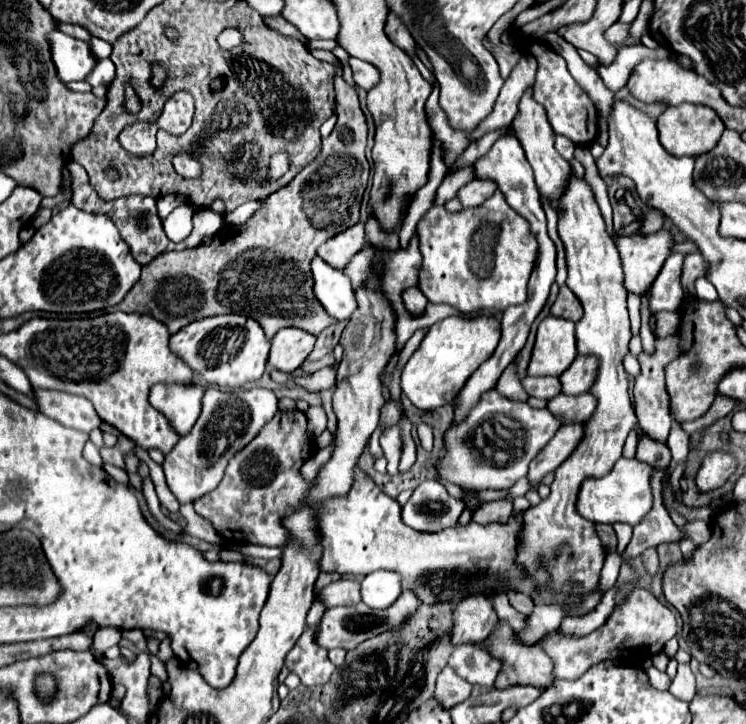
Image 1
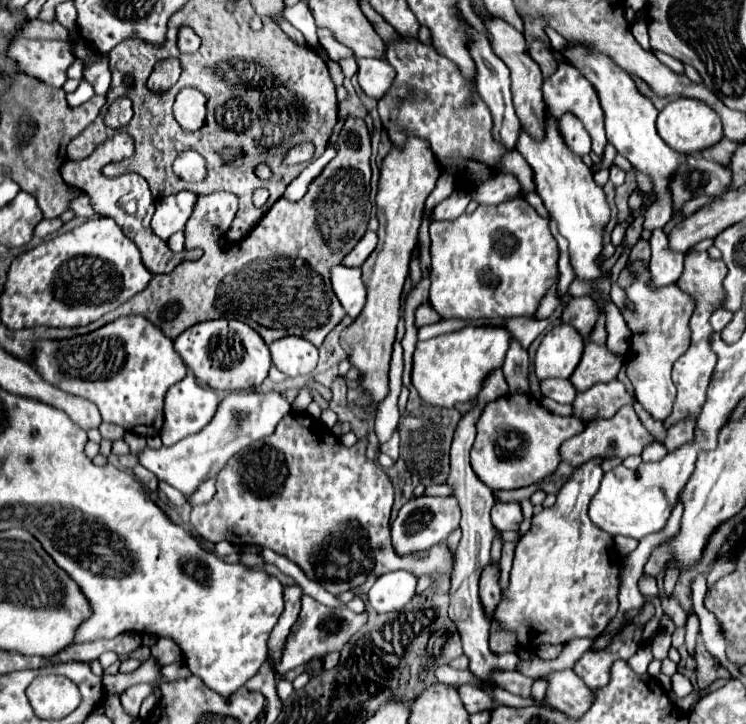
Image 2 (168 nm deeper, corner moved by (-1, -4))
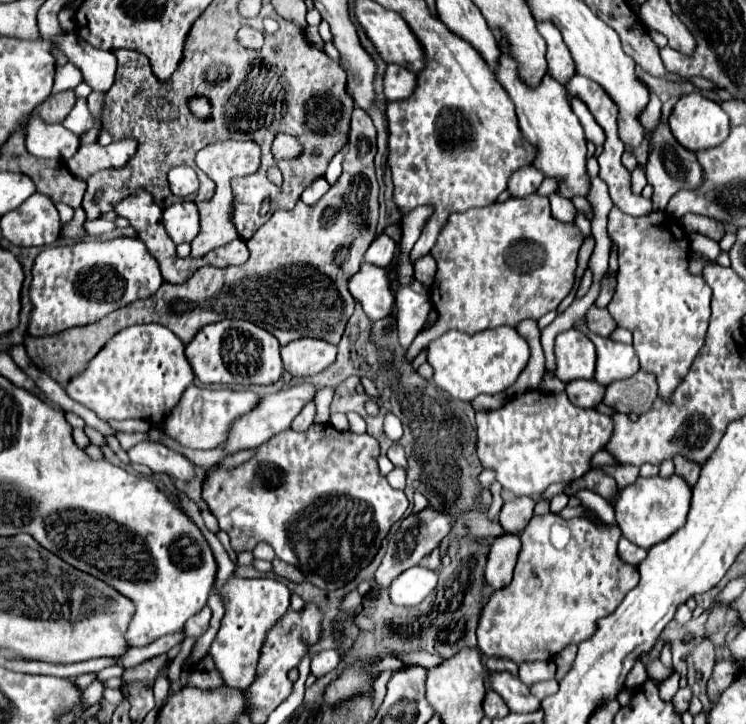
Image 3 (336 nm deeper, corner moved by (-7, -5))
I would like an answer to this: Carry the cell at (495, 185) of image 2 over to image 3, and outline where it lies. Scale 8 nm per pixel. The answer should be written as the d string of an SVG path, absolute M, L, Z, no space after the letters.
M527 165L527 167L521 167L517 169L511 179L509 179L509 191L513 197L525 197L525 195L531 195L539 189L539 185L543 183L545 175L535 167L535 165Z

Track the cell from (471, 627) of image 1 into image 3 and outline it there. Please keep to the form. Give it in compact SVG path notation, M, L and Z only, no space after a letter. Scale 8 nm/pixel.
M505 533L491 543L491 553L489 553L489 563L485 571L485 579L491 585L491 589L501 589L509 585L513 577L513 567L517 563L517 555L521 549L521 539L519 535Z

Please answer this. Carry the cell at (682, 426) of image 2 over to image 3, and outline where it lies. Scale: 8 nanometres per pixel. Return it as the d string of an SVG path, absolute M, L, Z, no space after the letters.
M675 457L673 461L675 461L675 473L679 477L683 477L689 487L693 487L697 483L697 477L699 477L699 469L701 467L697 463L691 463L691 461L683 459L683 457Z

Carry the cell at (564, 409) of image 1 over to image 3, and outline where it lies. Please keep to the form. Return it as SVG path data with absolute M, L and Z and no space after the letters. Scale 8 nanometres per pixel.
M639 371L629 379L615 381L607 387L607 393L603 397L605 405L611 405L619 413L635 413L643 415L653 407L653 401L657 399L657 383L651 373Z

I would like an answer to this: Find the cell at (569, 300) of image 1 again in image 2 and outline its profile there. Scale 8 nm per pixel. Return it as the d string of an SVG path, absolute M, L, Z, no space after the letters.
M579 296L579 298L571 298L569 304L563 308L561 322L571 324L583 334L583 338L587 338L589 332L593 330L597 316L599 316L599 310L591 300L591 296Z

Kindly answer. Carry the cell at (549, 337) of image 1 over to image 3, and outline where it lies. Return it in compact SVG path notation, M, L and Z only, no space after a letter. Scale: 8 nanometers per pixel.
M569 329L557 335L555 339L555 355L557 355L557 379L569 383L575 379L593 379L597 351L593 341L577 331Z

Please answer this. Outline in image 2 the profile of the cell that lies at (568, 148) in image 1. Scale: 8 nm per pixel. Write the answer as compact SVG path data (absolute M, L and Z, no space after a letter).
M565 114L559 120L559 134L565 140L567 148L571 148L571 152L577 152L579 156L585 156L591 152L591 138L575 116Z

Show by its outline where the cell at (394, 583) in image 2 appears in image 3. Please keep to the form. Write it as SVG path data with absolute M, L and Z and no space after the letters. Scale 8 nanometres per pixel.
M415 565L401 573L389 587L389 597L395 605L415 607L419 605L437 585L437 571Z

